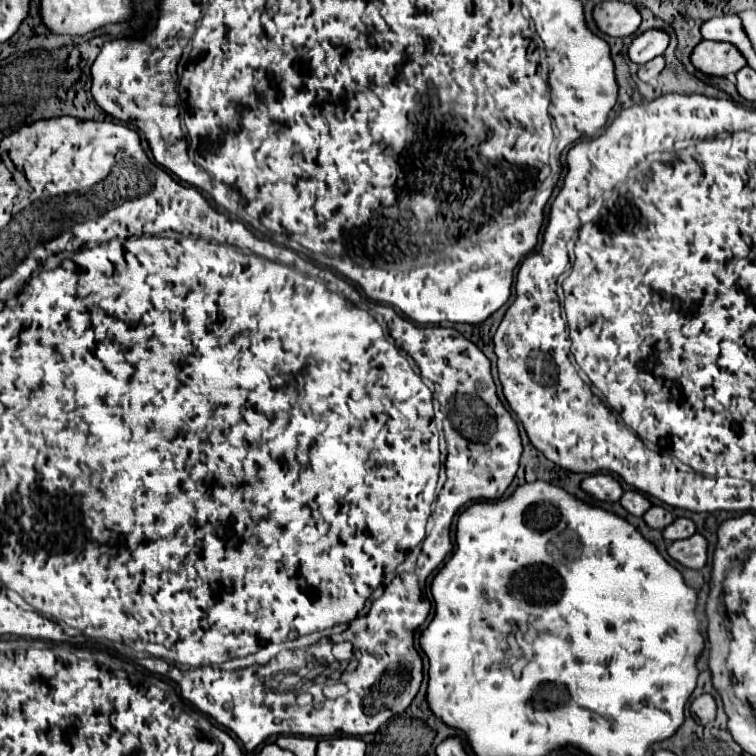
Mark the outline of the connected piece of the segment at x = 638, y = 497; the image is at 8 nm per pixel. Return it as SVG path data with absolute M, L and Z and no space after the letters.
M628 490L628 492L624 492L622 498L620 498L620 504L624 506L626 512L630 512L630 514L634 514L634 516L642 516L642 514L652 506L652 504L648 502L648 498L646 498L644 494L640 494L638 490Z

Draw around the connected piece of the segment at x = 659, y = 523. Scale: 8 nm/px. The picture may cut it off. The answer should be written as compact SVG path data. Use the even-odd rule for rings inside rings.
M652 506L642 518L650 528L656 528L656 530L664 530L674 520L674 516L668 510L664 510L662 506Z

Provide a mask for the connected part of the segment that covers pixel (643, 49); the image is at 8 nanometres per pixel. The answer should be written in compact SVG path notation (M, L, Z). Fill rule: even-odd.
M646 30L644 34L636 36L632 40L632 44L628 46L628 58L634 64L642 66L642 64L650 62L652 58L662 56L668 42L670 42L670 38L664 30Z

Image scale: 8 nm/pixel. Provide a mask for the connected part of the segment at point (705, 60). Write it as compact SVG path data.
M706 40L694 46L690 62L696 70L710 76L736 74L740 68L746 66L746 60L738 52L738 48L730 46L728 42L706 42Z

